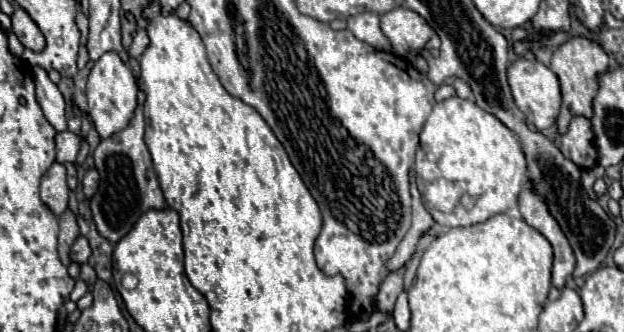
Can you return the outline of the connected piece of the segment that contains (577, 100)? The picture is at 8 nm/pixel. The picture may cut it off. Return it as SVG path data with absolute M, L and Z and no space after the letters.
M574 36L566 42L562 42L554 52L550 60L550 70L558 76L560 80L560 90L562 90L562 108L558 116L558 130L566 132L568 122L572 116L582 114L586 118L592 118L592 98L598 90L596 76L608 70L608 54L602 48L602 44L588 40L584 36Z

